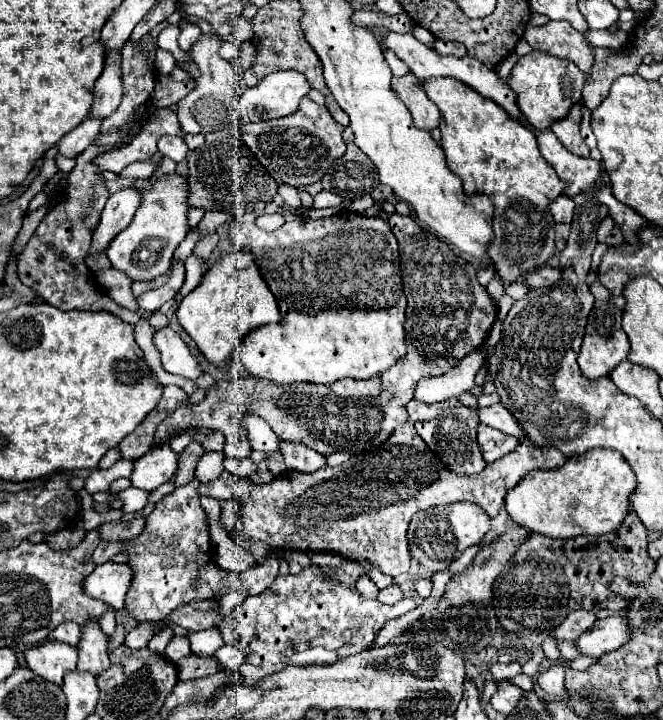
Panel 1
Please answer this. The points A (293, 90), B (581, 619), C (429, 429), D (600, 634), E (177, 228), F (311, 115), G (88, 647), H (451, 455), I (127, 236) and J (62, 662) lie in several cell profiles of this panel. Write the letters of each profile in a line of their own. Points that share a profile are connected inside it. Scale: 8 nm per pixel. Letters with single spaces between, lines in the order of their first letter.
A
B
C H
D
E I
F
G
J

